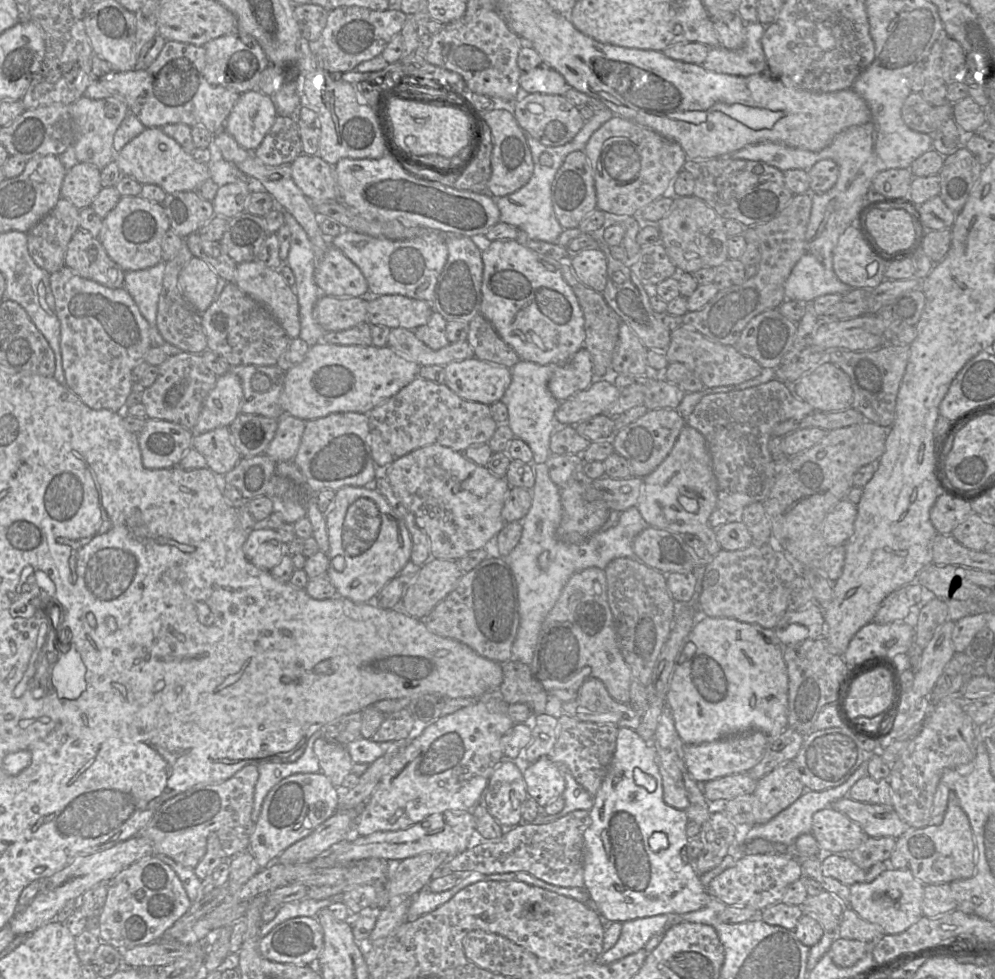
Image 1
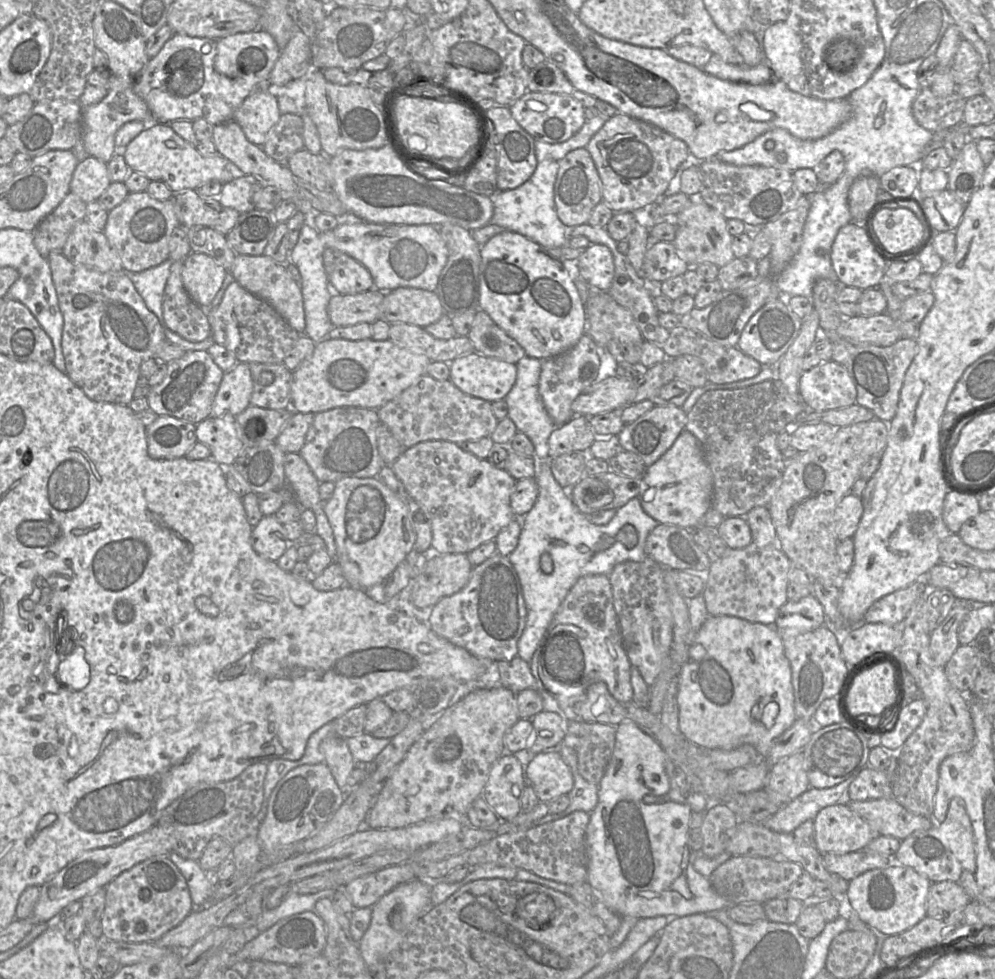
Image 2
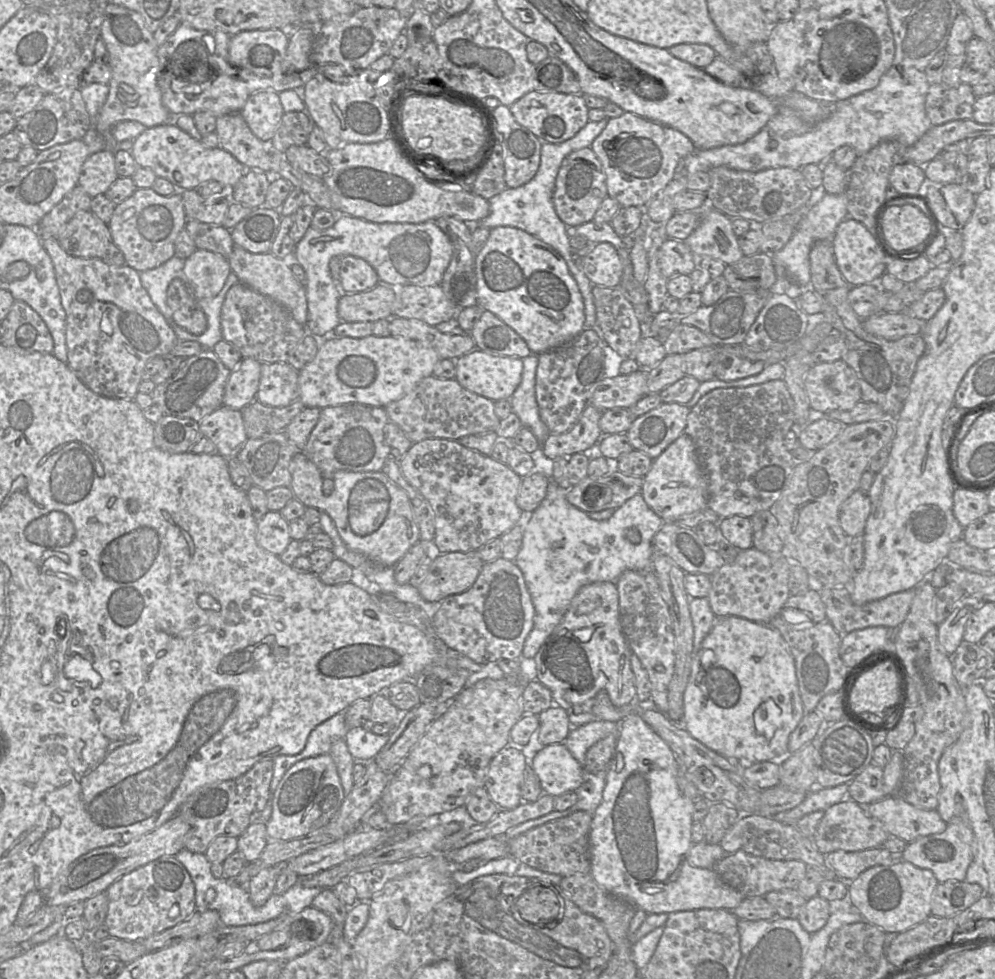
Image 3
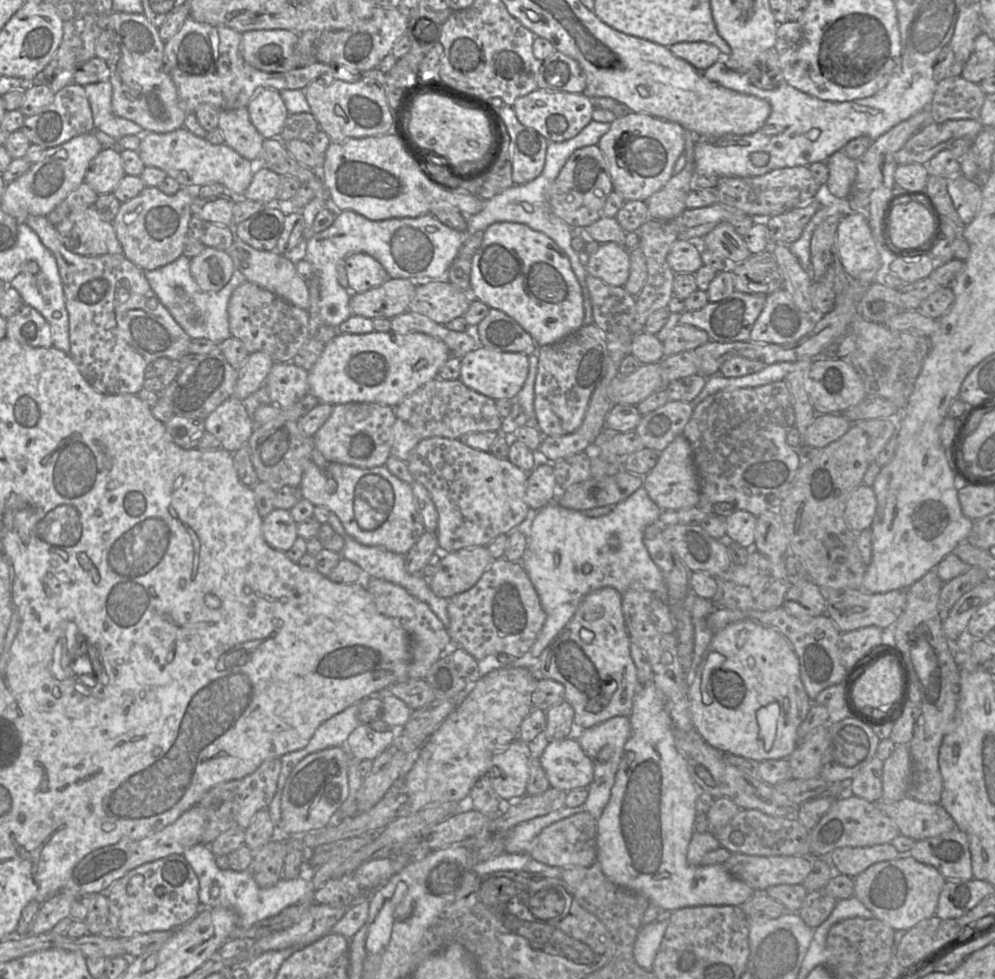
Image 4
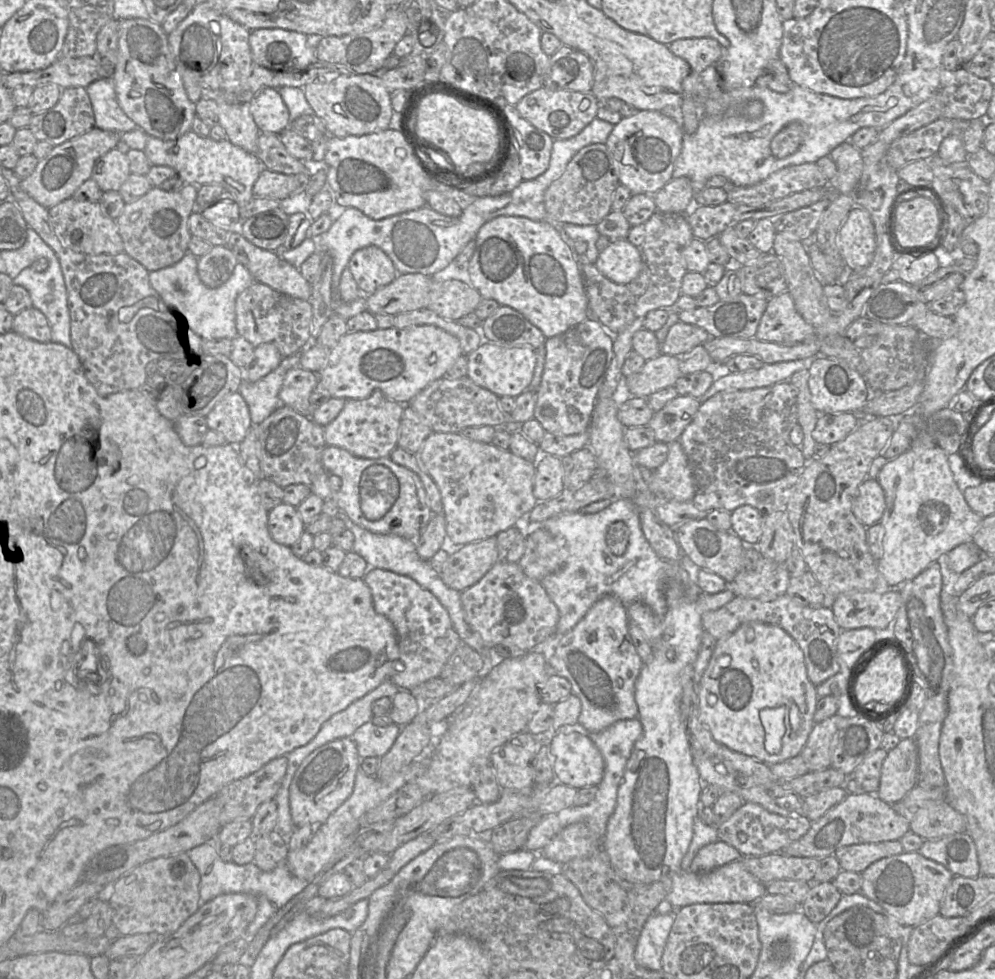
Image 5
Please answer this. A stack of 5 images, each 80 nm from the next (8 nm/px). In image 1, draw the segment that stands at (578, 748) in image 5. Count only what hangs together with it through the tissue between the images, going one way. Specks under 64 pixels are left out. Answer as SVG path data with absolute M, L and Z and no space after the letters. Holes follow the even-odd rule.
M548 756L531 763L524 771L526 791L540 807L560 797L566 787L559 767Z

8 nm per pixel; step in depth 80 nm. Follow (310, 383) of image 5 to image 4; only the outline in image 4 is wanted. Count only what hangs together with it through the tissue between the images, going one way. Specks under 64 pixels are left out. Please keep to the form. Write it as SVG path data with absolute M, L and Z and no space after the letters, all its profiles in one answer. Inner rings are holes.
M275 362L265 385L272 405L290 408L309 393L308 371L293 362Z

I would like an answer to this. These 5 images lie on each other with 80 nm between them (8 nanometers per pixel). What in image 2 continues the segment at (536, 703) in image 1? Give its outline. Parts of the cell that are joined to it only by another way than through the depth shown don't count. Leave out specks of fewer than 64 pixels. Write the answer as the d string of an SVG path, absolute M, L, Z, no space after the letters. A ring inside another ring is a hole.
M516 656L510 661L497 662L502 686L515 694L525 689L536 689L538 683L531 673L530 664Z

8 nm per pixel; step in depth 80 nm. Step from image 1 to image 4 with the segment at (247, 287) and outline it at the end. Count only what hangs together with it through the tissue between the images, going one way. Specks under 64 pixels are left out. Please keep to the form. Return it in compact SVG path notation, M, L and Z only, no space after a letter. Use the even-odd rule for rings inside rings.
M238 238L234 239L226 252L247 281L269 290L297 307L308 310L309 289L307 282L297 273L295 264L284 255L279 254L276 250L257 250Z

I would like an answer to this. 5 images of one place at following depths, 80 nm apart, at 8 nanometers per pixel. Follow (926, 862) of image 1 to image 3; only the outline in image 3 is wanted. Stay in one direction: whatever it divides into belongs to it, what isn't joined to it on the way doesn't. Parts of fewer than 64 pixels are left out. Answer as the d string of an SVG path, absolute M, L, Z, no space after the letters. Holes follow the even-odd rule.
M954 817L942 833L920 837L908 843L902 859L919 868L929 869L939 883L965 881L967 869L973 860L973 830L964 818Z

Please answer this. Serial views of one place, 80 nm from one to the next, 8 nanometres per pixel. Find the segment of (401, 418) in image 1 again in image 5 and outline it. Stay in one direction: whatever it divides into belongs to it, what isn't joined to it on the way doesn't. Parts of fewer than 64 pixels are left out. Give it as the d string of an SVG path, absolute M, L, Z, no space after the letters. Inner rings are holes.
M469 377L435 380L413 397L408 405L416 411L433 432L460 433L467 427L507 425L508 416L499 406L499 397L475 384Z

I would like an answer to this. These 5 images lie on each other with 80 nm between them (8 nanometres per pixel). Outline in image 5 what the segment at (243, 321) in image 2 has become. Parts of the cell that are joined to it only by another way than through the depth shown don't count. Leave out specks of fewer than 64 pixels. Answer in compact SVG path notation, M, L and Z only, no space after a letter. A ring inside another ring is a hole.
M255 281L236 298L235 322L238 335L254 347L274 343L282 357L286 358L311 343L312 305L309 300L294 298Z

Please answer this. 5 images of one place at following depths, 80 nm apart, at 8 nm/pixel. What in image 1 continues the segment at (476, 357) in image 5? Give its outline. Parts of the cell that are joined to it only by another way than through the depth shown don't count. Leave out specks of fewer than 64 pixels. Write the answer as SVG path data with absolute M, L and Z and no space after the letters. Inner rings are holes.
M475 356L444 366L444 384L460 398L492 405L504 395L511 382L510 368Z

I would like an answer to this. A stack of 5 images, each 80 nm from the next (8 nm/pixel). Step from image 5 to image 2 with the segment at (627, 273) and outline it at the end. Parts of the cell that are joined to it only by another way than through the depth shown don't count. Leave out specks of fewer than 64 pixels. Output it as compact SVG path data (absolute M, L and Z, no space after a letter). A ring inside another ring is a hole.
M590 244L576 261L580 277L592 289L608 291L615 265L611 250L602 244Z

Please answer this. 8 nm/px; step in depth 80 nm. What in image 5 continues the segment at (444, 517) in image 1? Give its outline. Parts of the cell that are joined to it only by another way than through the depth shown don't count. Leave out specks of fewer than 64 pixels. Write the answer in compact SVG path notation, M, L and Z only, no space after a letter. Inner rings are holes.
M433 432L415 455L419 468L434 480L440 490L447 538L453 545L463 546L496 537L513 526L518 527L524 535L532 528L526 517L538 502L533 494L534 462L516 456L509 450L501 450L492 443L474 441L460 433L444 432Z

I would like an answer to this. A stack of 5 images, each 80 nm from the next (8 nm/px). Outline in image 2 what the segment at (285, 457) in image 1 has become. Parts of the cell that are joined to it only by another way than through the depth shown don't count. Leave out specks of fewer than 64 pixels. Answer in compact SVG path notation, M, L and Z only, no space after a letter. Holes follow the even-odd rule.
M294 412L287 424L277 436L275 443L287 453L299 453L302 449L306 434L311 426L313 413Z

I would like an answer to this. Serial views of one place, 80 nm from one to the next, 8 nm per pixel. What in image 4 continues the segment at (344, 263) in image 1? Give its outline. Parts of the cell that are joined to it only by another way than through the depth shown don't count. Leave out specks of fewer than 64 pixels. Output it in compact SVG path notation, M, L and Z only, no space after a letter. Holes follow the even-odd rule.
M355 253L344 259L348 277L348 290L363 293L383 284L388 278L384 267L366 253Z

